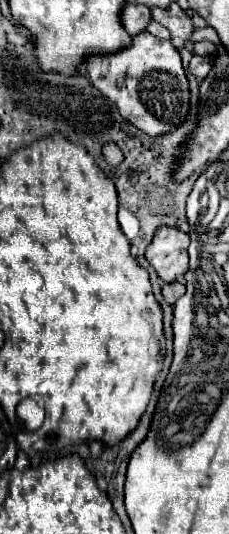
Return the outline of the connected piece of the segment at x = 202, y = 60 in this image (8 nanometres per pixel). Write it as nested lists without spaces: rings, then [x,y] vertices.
[[[194,55],[192,61],[190,61],[190,71],[196,75],[198,81],[204,81],[206,75],[210,73],[212,69],[212,61],[208,57],[200,57],[200,55]]]

